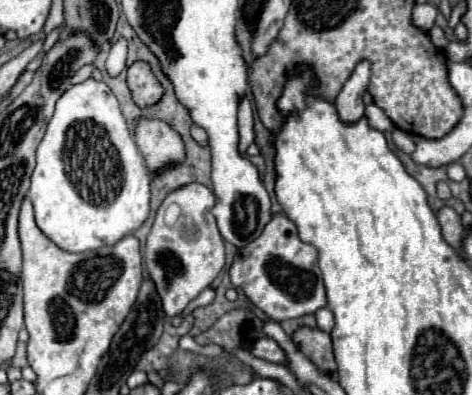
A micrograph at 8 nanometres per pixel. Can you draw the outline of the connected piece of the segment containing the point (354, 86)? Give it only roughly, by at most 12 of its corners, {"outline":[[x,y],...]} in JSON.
{"outline":[[360,62],[336,98],[342,122],[364,116],[370,64]]}

